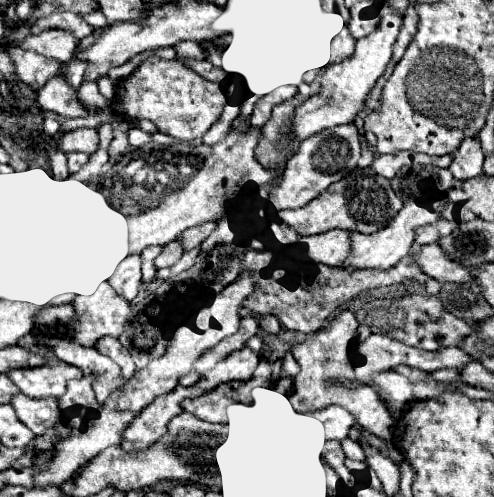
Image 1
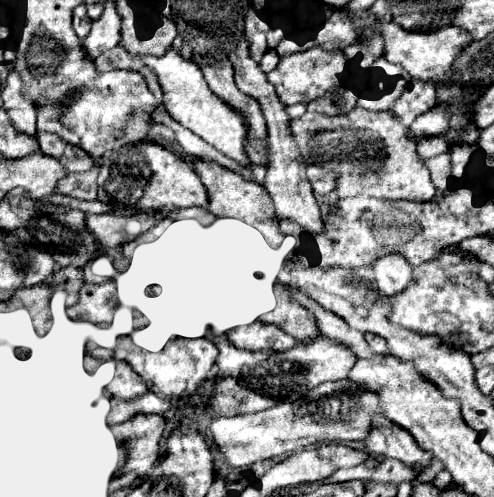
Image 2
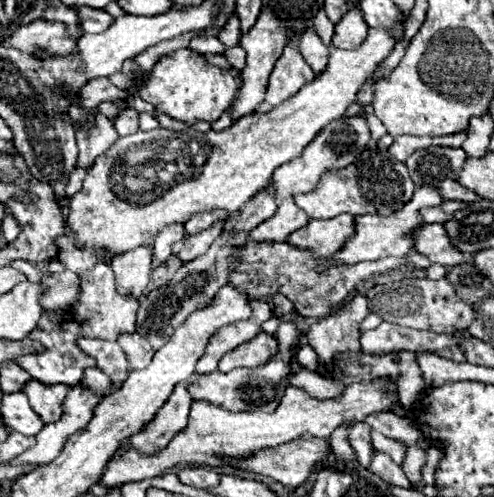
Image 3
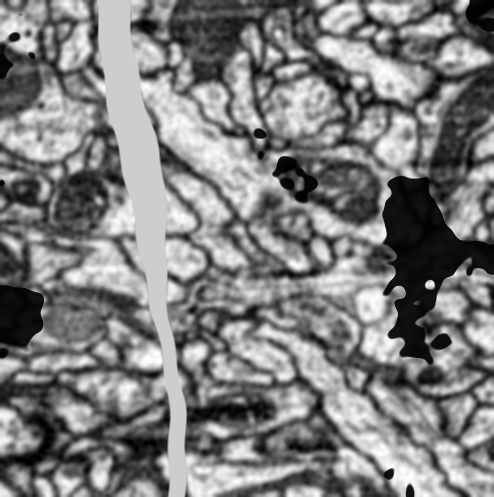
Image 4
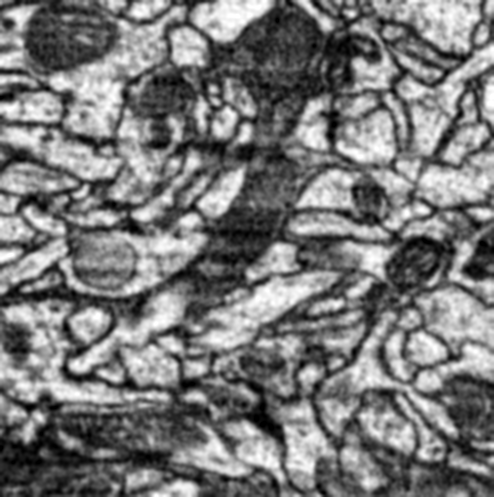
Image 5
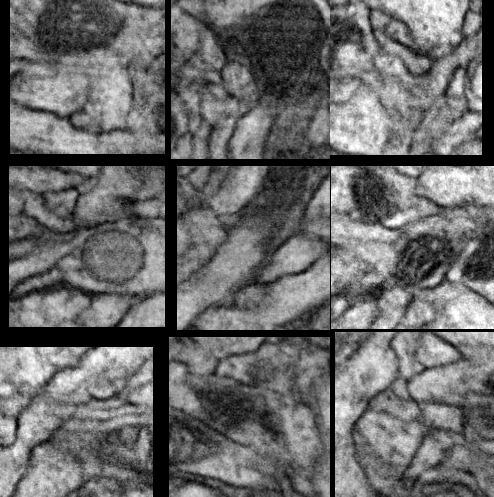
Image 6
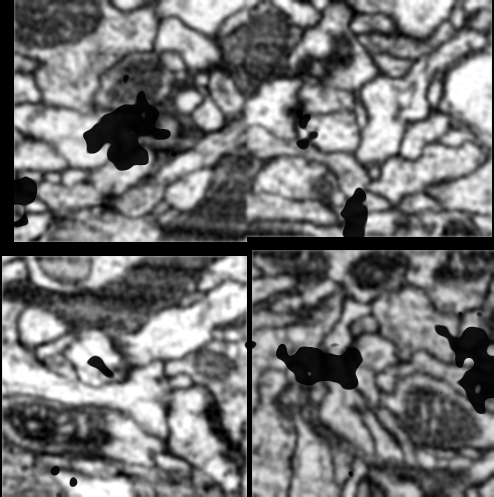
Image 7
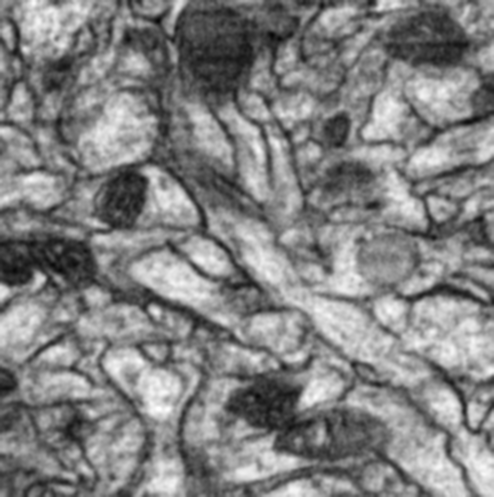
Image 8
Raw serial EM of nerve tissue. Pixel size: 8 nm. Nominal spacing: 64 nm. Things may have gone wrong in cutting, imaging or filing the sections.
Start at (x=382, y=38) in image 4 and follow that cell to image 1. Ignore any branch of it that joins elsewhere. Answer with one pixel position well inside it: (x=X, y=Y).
(x=73, y=22)

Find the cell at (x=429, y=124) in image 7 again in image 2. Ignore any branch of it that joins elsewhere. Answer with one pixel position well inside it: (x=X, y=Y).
(x=7, y=141)

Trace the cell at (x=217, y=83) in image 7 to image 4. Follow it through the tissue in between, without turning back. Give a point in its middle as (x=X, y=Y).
(x=250, y=38)

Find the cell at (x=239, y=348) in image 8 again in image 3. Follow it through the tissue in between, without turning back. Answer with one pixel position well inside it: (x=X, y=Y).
(x=255, y=353)

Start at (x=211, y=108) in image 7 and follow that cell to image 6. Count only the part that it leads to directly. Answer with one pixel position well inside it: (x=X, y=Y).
(x=215, y=110)

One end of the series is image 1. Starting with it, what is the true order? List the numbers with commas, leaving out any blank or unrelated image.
1, 3, 4, 2, 8, 6, 5, 7

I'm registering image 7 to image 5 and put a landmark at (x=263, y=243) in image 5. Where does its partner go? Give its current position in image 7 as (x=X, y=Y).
(x=236, y=233)

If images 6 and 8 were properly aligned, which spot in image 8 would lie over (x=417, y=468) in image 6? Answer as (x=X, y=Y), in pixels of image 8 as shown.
(x=81, y=468)

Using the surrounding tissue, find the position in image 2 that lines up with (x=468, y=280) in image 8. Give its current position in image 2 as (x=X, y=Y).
(x=474, y=244)

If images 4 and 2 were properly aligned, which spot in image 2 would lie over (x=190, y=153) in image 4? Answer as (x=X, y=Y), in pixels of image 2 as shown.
(x=198, y=125)

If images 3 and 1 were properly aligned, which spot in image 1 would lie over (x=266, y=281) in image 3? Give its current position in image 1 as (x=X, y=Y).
(x=252, y=295)

